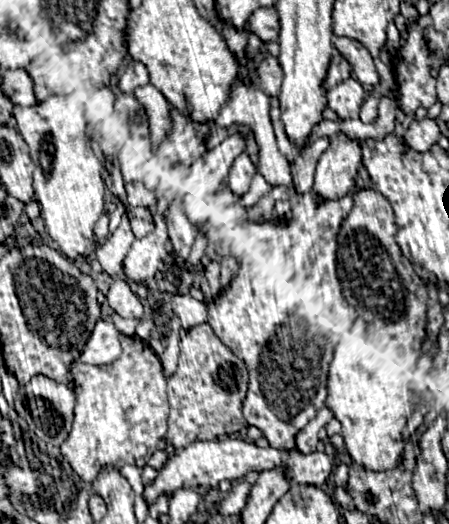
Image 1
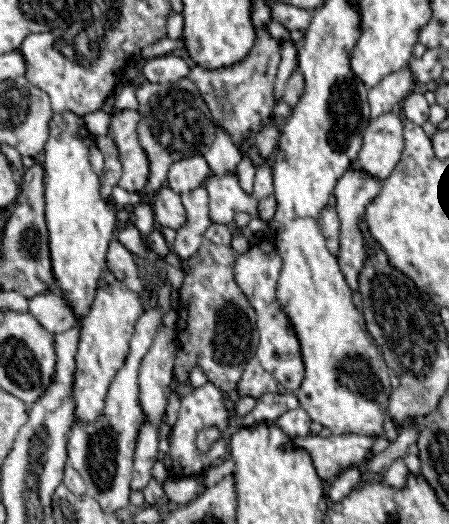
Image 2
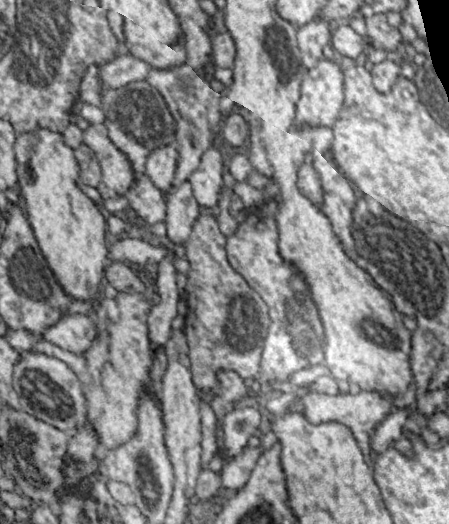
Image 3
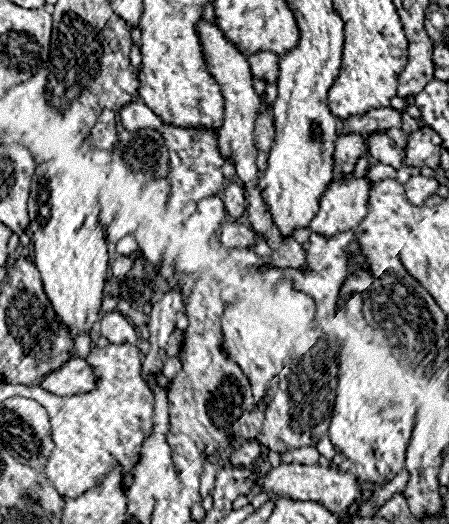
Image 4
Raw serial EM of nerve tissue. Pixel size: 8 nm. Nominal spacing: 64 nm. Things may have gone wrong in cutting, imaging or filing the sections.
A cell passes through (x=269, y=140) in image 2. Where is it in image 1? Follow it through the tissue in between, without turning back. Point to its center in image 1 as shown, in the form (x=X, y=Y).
(x=242, y=174)

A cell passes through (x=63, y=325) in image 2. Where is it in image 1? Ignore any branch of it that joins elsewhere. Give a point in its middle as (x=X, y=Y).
(x=105, y=345)

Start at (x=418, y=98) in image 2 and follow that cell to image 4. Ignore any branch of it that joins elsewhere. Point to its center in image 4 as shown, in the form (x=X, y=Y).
(x=386, y=150)

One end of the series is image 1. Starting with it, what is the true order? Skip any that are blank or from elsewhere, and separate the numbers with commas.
1, 4, 3, 2

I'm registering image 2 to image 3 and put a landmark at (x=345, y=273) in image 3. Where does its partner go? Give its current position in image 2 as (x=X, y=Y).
(x=341, y=314)

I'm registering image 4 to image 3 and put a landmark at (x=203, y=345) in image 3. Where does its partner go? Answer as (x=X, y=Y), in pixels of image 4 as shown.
(x=188, y=408)

